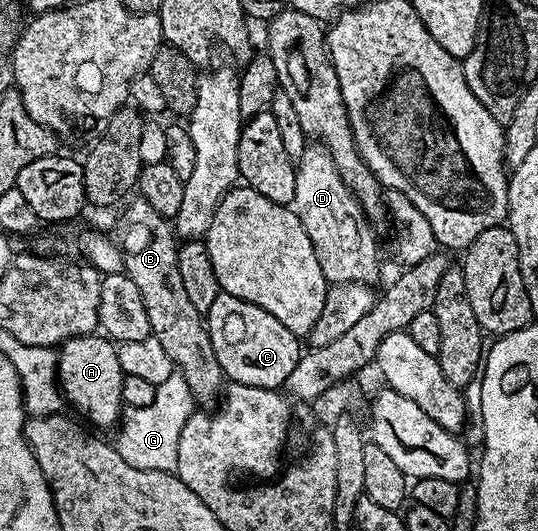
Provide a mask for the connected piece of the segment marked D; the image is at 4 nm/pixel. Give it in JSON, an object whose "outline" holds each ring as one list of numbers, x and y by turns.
{"outline":[[323,146,305,148,296,164,291,207,302,222,314,246,314,254,318,254,318,266,322,266,322,274,329,282,344,284,348,280,359,280,362,284,375,285,376,275,380,272,380,260,376,257,373,225,361,212,355,194,348,189,346,182,342,182,330,154]]}

